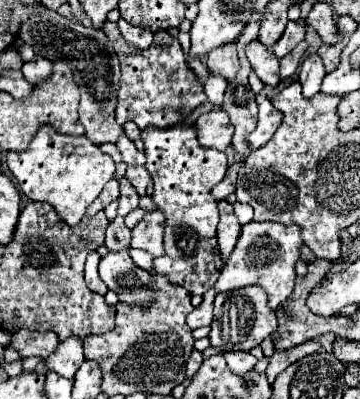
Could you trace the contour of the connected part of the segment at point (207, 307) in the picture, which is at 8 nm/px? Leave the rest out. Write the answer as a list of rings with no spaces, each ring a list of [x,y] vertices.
[[[209,289],[209,291],[203,295],[203,303],[193,309],[191,317],[187,315],[187,325],[189,325],[191,329],[203,327],[203,325],[211,325],[211,321],[213,321],[213,299],[215,299],[215,295],[217,295],[217,291]]]

